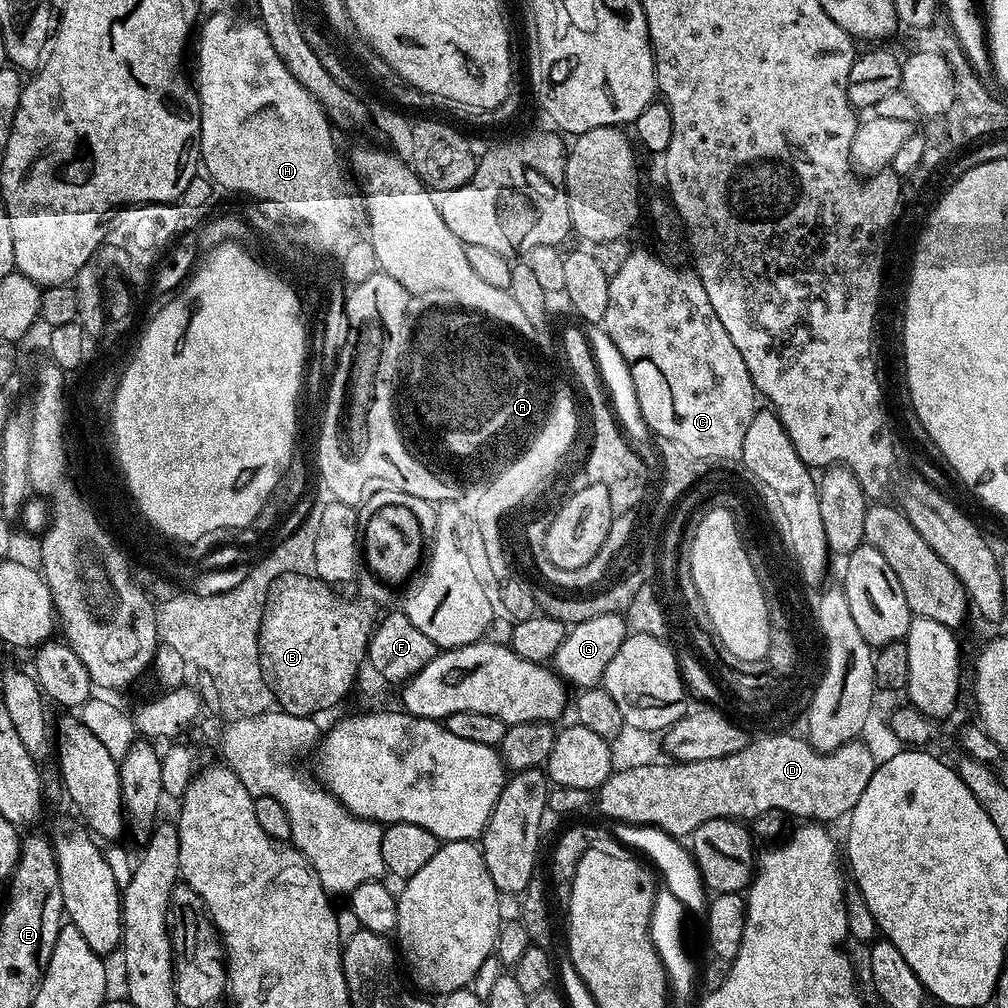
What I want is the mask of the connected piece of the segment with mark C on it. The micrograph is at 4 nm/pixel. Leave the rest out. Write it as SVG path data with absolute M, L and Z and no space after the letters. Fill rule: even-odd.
M637 247L613 276L609 276L610 299L602 327L629 364L638 404L648 427L659 439L684 446L696 459L736 460L742 457L746 429L758 411L758 393L742 362L742 354L730 342L730 334L718 322L700 277L691 267L675 268L660 256Z

